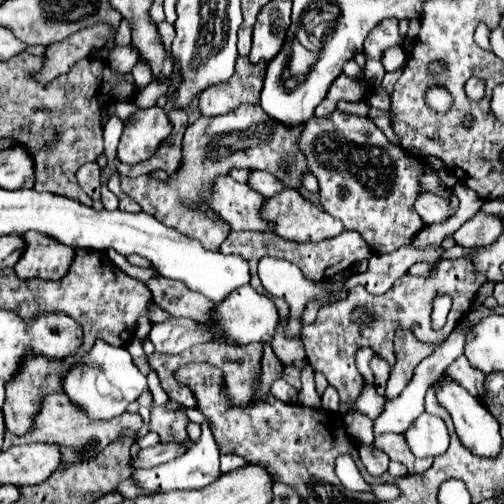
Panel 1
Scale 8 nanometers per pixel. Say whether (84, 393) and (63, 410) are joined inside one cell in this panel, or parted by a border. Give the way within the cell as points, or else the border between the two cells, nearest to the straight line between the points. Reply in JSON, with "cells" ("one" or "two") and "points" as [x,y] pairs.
{"cells":"two","points":[[63,393],[69,396],[69,401],[72,401],[78,408],[84,409],[85,413],[88,413],[88,416],[91,419],[95,419],[95,421]]}

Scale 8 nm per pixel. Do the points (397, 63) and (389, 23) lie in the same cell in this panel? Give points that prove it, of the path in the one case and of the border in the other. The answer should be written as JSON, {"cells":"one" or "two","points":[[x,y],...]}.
{"cells":"two","points":[[381,61],[382,55],[384,54],[386,49],[403,46]]}

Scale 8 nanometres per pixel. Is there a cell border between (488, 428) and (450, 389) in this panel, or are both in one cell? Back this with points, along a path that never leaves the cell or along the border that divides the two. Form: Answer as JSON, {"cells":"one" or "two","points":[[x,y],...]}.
{"cells":"one","points":[[450,400]]}

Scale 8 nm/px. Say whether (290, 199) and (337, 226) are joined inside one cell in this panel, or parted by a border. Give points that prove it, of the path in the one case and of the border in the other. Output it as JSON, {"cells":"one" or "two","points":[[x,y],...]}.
{"cells":"one","points":[[309,225]]}

